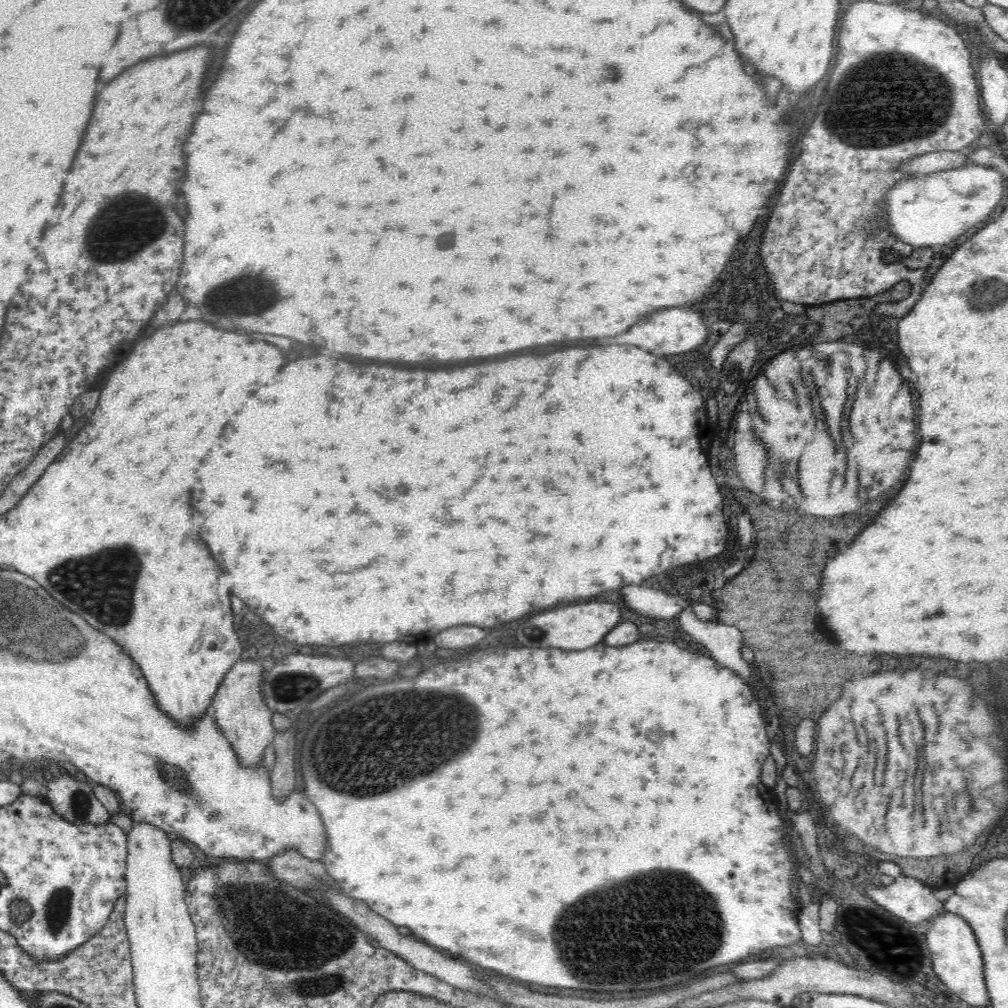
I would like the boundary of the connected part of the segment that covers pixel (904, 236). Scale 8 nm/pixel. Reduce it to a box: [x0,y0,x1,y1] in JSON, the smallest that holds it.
[874,164,1005,248]

